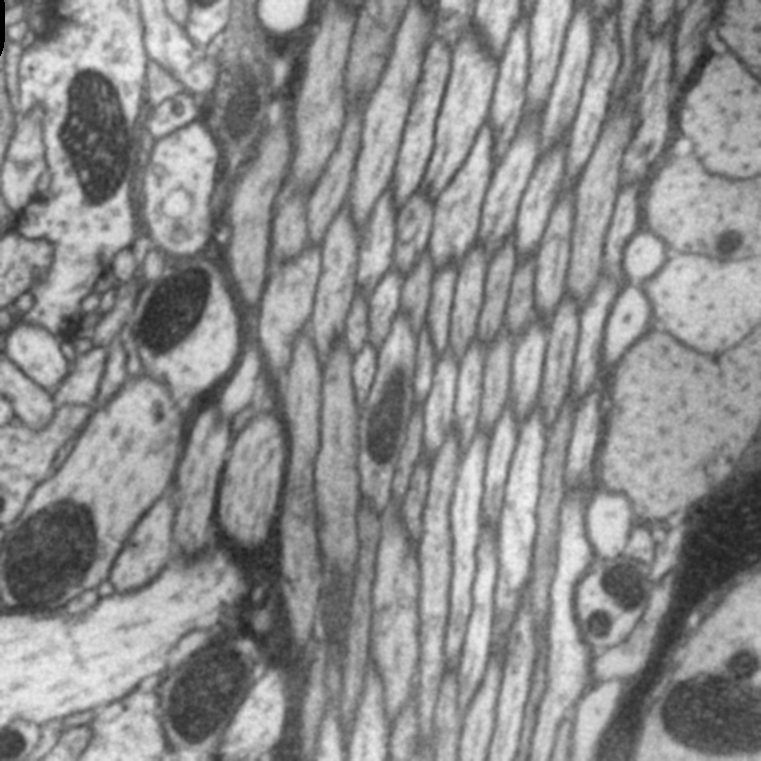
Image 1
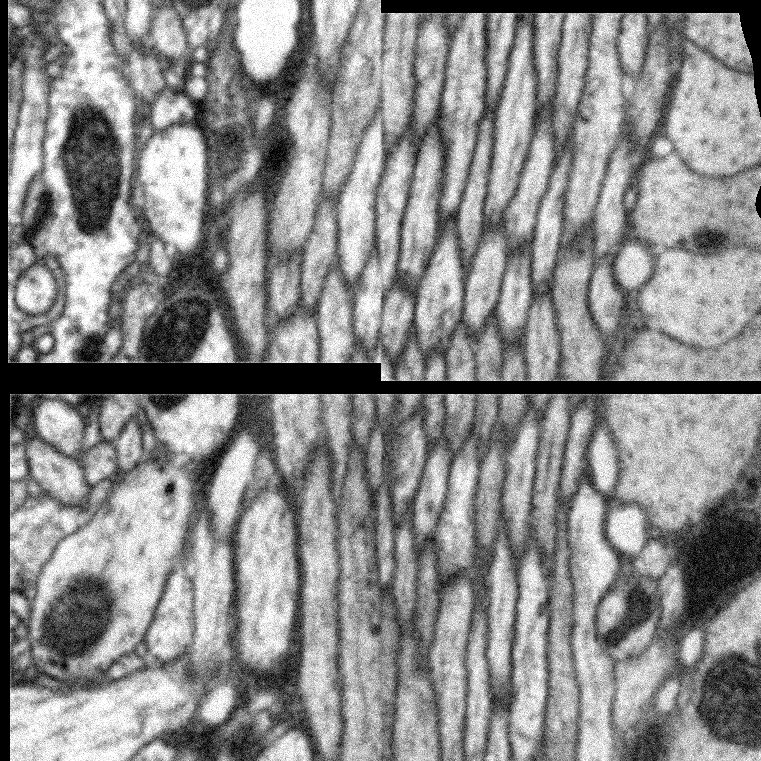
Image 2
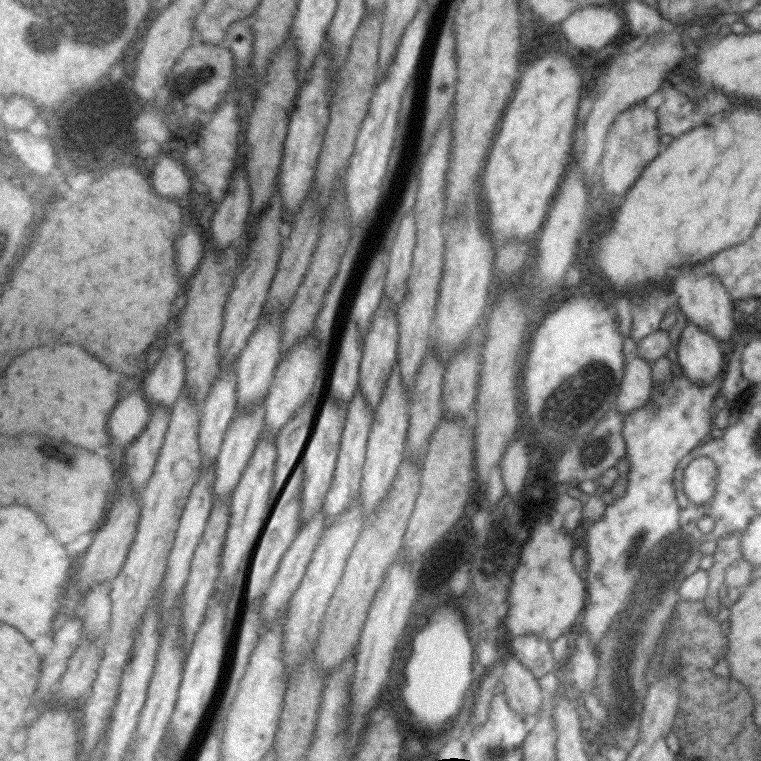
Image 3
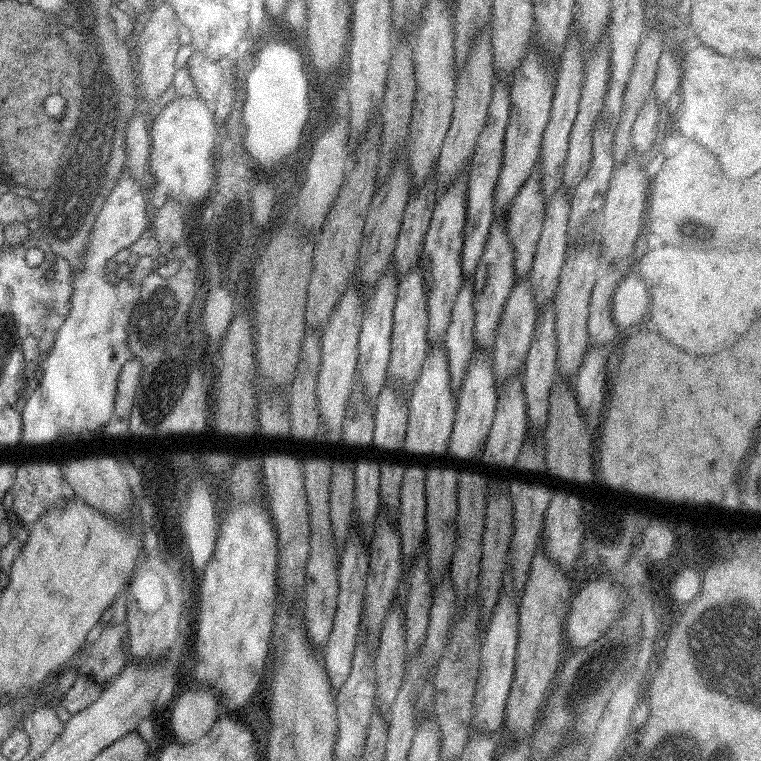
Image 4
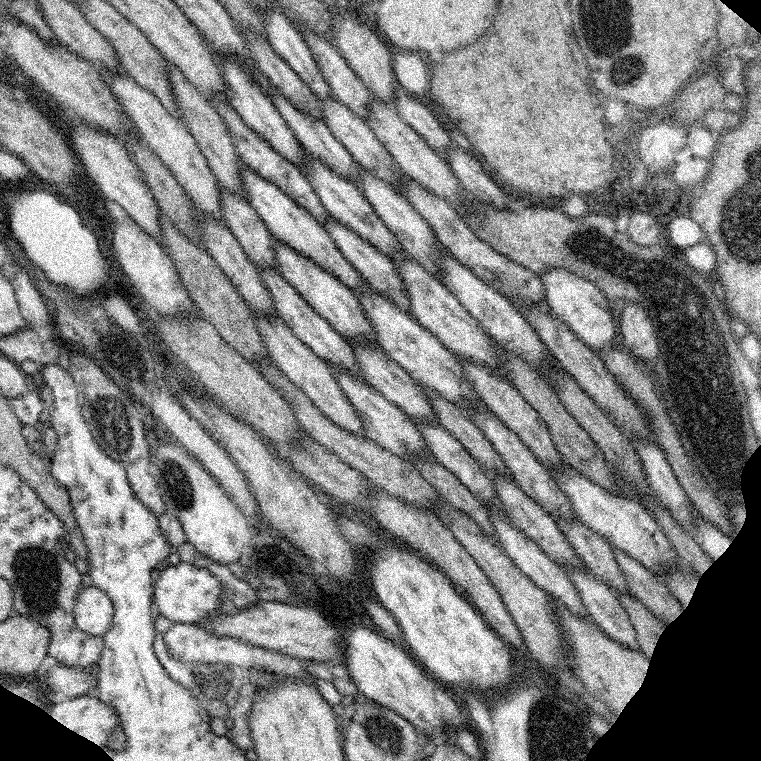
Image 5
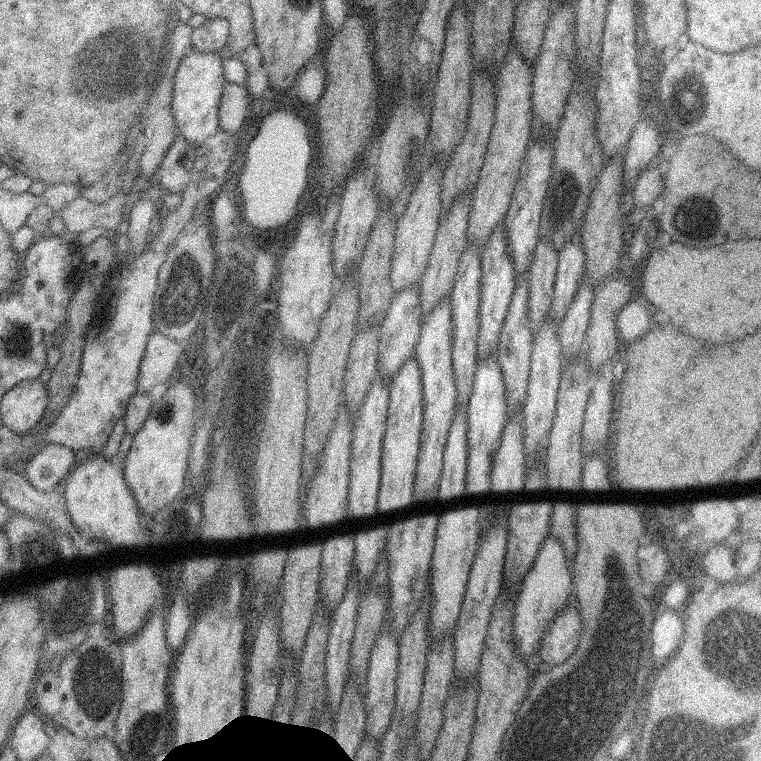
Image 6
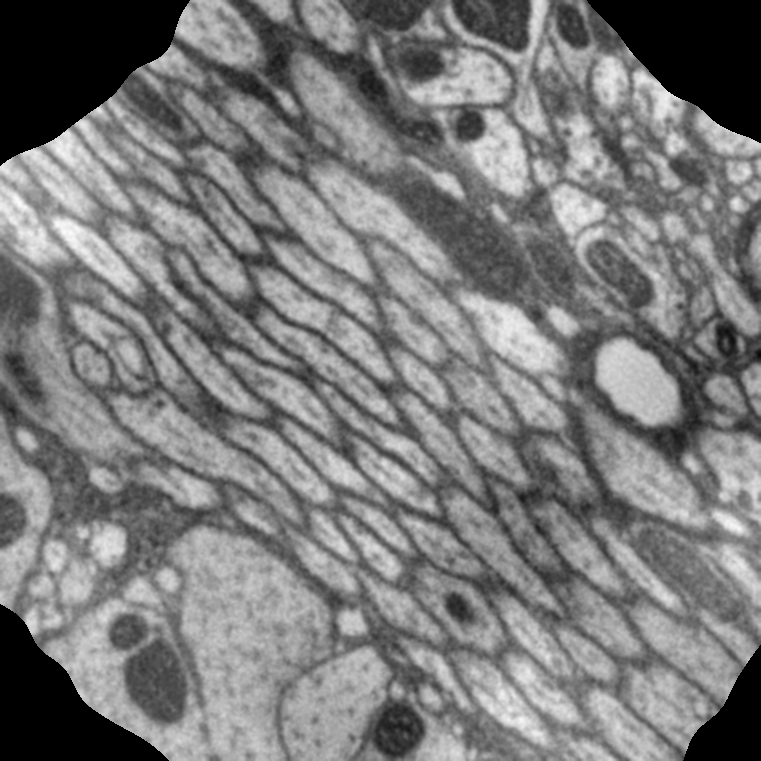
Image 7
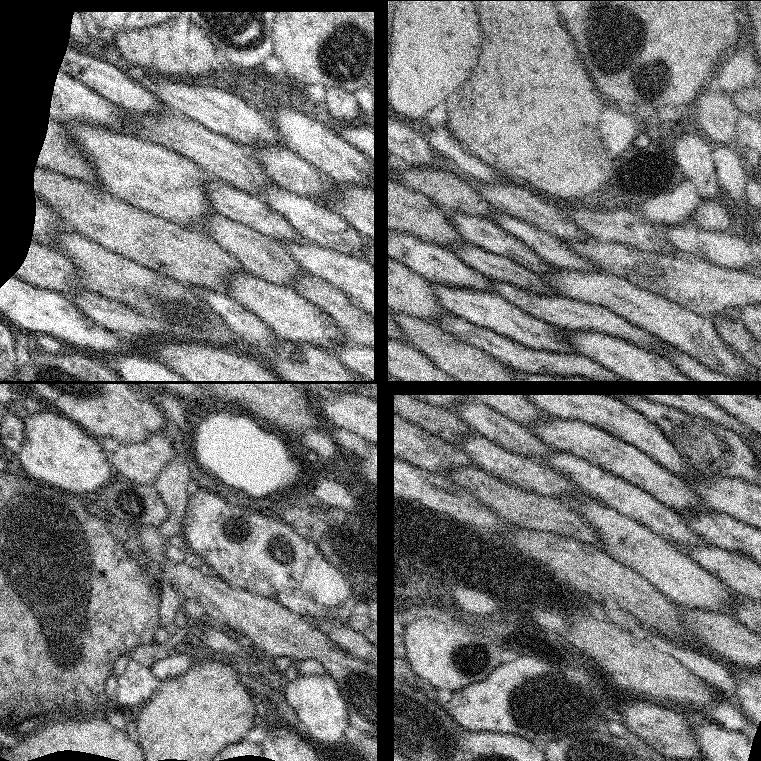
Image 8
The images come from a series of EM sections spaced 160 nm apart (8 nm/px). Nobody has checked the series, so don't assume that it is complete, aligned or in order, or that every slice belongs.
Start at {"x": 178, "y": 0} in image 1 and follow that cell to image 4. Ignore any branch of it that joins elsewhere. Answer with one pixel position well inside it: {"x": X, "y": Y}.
{"x": 208, "y": 77}

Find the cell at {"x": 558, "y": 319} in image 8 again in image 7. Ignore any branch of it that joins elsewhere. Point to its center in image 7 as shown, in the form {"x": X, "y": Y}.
{"x": 338, "y": 470}

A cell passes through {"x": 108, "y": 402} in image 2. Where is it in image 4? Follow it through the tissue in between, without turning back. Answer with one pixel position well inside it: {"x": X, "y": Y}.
{"x": 132, "y": 372}

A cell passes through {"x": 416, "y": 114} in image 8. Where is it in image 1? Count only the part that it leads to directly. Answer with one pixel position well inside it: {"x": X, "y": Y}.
{"x": 709, "y": 305}

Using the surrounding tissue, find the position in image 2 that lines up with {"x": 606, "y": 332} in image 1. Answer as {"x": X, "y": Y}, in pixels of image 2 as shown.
{"x": 607, "y": 339}

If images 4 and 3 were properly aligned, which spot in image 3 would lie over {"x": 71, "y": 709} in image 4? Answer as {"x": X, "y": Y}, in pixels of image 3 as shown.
{"x": 725, "y": 40}

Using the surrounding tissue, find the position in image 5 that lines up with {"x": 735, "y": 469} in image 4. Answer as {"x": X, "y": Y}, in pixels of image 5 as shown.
{"x": 586, "y": 81}

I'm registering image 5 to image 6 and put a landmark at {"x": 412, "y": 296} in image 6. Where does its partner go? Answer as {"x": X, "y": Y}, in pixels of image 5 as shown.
{"x": 261, "y": 236}

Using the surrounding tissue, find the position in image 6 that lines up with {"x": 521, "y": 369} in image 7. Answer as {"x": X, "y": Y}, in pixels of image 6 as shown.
{"x": 321, "y": 310}

